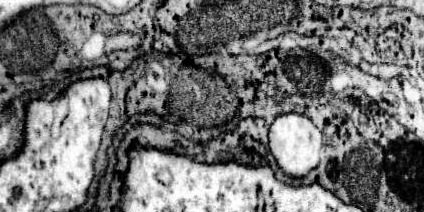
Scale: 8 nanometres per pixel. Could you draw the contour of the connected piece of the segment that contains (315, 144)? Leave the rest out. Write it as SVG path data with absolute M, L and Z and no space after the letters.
M283 113L277 115L271 129L269 129L269 149L277 159L277 165L293 177L303 177L307 175L311 169L315 169L319 165L319 157L321 157L321 149L323 149L323 135L321 131L311 123L309 117L301 115L301 113Z

